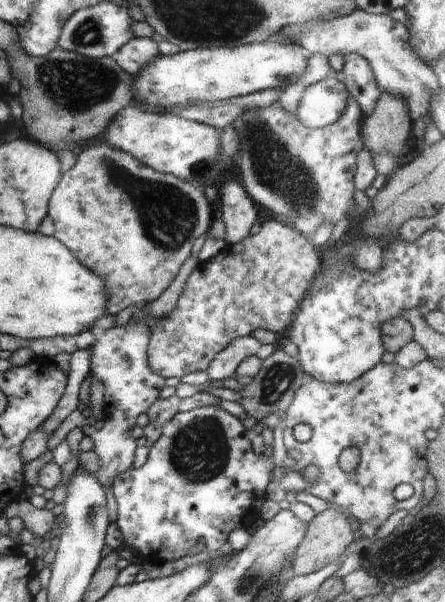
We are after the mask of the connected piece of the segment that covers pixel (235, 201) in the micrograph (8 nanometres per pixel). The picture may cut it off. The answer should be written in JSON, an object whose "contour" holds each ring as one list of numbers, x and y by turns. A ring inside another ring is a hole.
{"contour":[[239,180,225,181,218,188,217,202,221,219,225,224,225,242,228,245,241,243,251,234,251,227,257,221,254,201,249,197]]}

